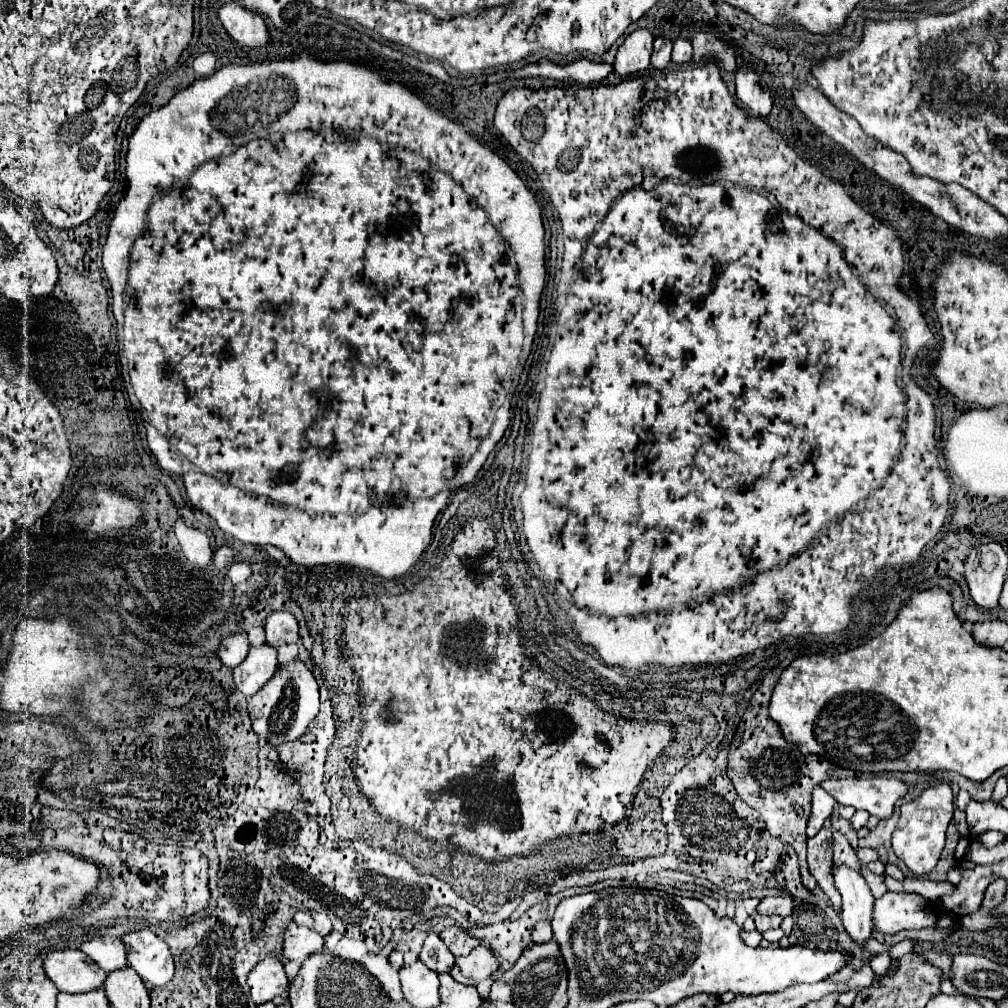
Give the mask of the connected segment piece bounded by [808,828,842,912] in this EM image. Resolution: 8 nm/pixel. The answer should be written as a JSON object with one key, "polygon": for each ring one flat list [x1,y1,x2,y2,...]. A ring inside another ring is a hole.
{"polygon":[[822,828,814,838,808,838,808,866,812,876,818,880,820,888,830,898,830,904,836,912,840,912,840,892,834,886,832,864,834,864,834,848,832,848,832,832]]}

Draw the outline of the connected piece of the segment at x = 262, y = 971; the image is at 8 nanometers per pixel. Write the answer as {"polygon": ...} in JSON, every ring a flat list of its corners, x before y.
{"polygon":[[264,958,248,974,248,986,256,1004,272,1002,276,996,284,994,288,990,288,978,282,962,278,958]]}

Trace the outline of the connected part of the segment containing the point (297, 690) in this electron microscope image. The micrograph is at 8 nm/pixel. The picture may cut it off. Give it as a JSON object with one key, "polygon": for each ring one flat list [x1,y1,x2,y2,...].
{"polygon":[[296,660,288,666,280,666,276,676,256,696,252,696,252,700,248,700,248,714,260,742,278,746,300,740,308,732,310,722,316,718,318,706,320,694,314,674,306,664]]}

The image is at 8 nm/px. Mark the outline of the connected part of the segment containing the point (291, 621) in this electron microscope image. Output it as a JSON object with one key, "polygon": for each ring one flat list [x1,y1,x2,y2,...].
{"polygon":[[274,612,266,620,266,644,272,648,278,648,280,644,290,644,296,642,298,638,298,622,296,618,286,612]]}

